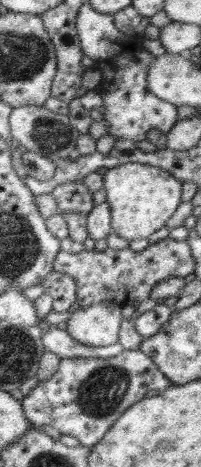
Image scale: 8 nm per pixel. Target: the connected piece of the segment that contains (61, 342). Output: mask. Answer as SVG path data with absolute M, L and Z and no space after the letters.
M56 326L50 327L47 331L42 330L42 344L46 346L47 351L56 353L60 359L72 357L108 359L124 351L119 341L105 346L91 346L77 342L67 331L60 330Z

